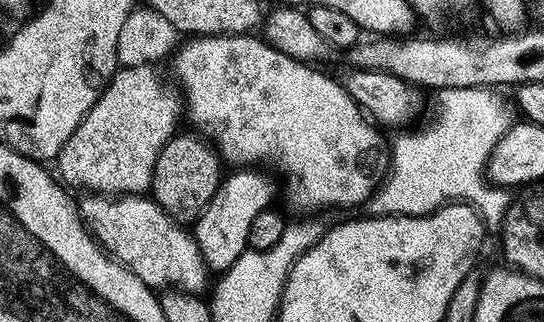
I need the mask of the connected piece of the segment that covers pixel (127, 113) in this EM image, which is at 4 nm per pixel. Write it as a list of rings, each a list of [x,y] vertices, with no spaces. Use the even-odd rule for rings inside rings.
[[[150,63],[129,65],[120,67],[110,77],[109,83],[96,98],[95,105],[84,114],[77,130],[73,130],[58,154],[57,176],[68,189],[84,188],[82,191],[87,194],[114,197],[137,196],[150,189],[157,154],[176,131],[175,119],[181,116],[181,100],[176,89],[170,83],[163,84],[162,78],[153,69]]]

